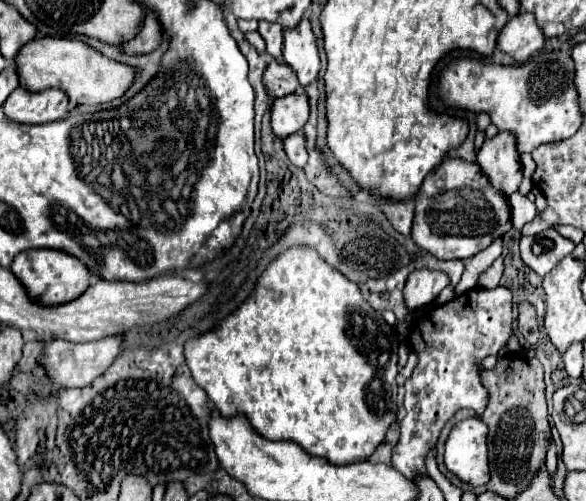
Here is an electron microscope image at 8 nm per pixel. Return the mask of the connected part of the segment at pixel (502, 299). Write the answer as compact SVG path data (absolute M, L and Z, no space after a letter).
M498 286L494 290L484 288L472 288L464 296L458 296L446 304L440 304L432 308L426 316L420 316L414 320L414 326L410 330L410 346L418 354L418 366L414 374L406 380L406 394L404 394L404 418L400 420L400 442L394 448L394 468L402 472L406 478L414 478L418 474L426 474L424 458L426 454L436 446L436 440L440 436L440 430L444 424L462 408L472 408L474 412L486 410L488 392L480 382L480 368L478 360L486 356L494 356L500 352L500 348L506 346L508 338L512 334L512 292L504 286Z

